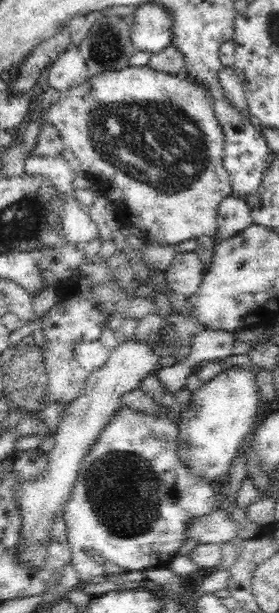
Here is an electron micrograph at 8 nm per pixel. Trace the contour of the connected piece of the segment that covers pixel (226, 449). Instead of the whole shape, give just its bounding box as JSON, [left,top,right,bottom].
[178,366,260,484]

